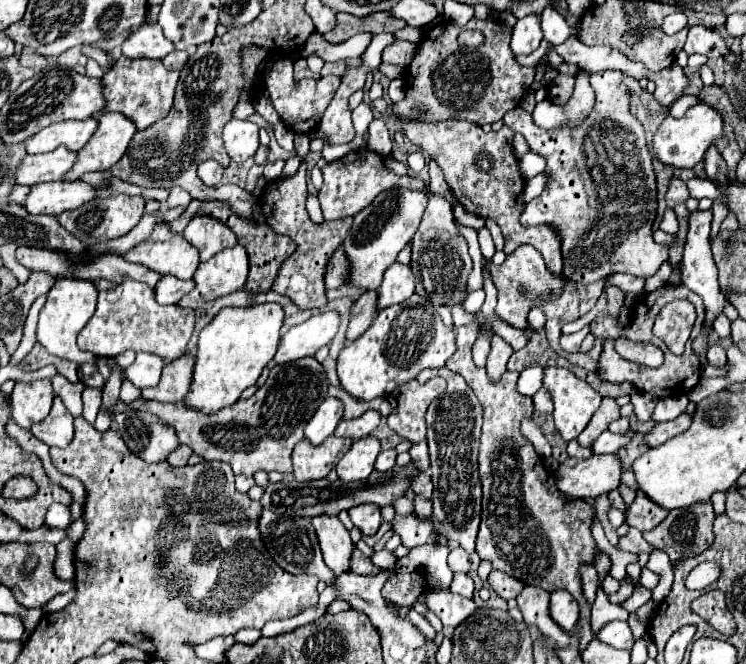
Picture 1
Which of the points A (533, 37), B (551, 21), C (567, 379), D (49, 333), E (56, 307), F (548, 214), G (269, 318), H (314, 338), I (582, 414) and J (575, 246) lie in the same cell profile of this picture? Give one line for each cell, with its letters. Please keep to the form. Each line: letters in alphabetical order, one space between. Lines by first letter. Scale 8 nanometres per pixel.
A
B
C I
D E
F J
G
H

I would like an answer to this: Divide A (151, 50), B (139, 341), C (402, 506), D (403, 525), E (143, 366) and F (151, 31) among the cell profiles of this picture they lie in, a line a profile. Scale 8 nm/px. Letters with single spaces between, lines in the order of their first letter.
A F
B
C
D
E

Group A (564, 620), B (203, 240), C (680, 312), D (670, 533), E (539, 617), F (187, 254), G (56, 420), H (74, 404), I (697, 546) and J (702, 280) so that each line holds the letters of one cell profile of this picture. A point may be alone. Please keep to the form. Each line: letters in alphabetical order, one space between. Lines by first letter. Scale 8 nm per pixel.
A
B
C
D I
E
F
G
H
J

